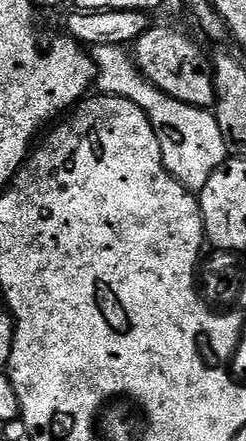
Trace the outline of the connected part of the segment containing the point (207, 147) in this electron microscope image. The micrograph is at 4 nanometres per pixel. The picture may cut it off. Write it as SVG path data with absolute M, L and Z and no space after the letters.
M96 47L93 58L97 64L98 90L104 95L116 95L133 101L133 105L141 108L159 132L167 171L188 191L202 192L229 159L227 139L221 133L221 125L214 114L210 110L177 101L154 87L139 70L139 64L122 47Z

